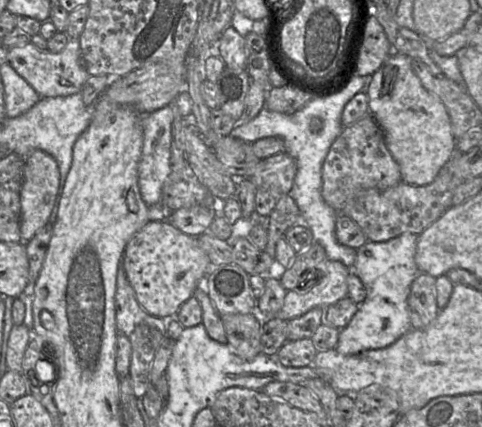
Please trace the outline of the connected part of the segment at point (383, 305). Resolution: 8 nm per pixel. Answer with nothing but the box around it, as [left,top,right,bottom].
[336,233,421,354]

